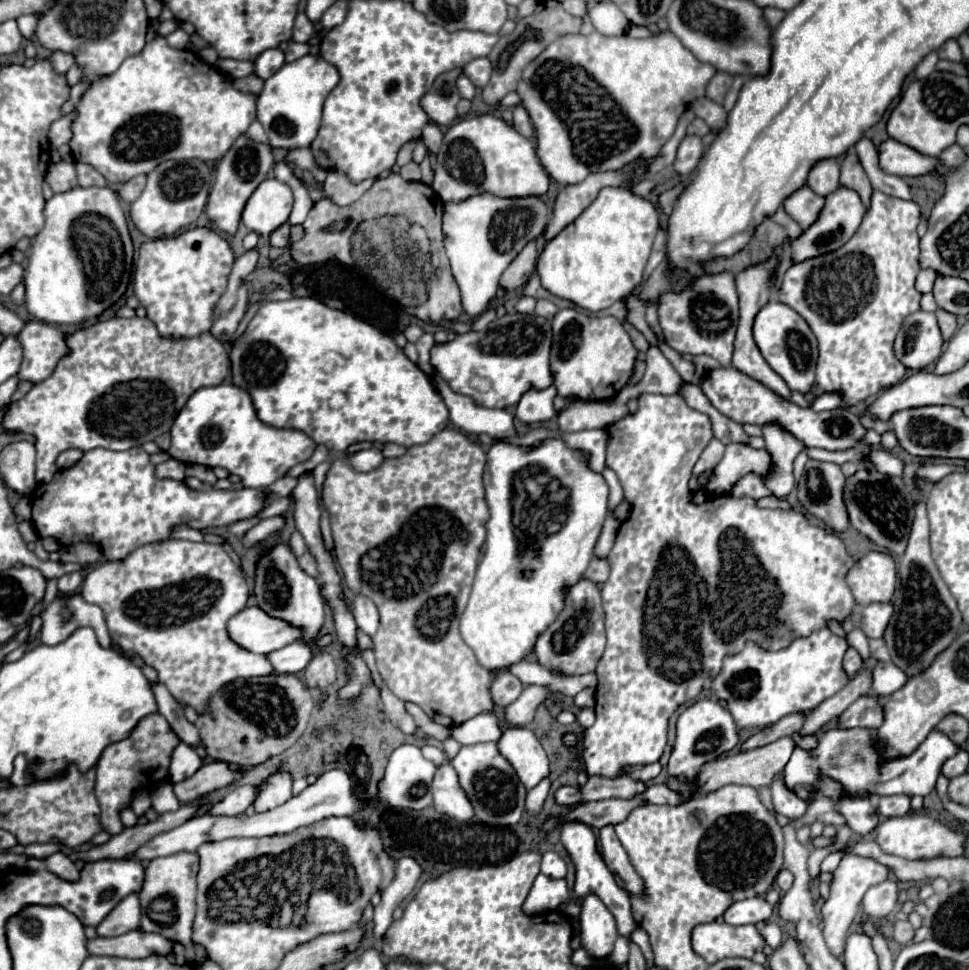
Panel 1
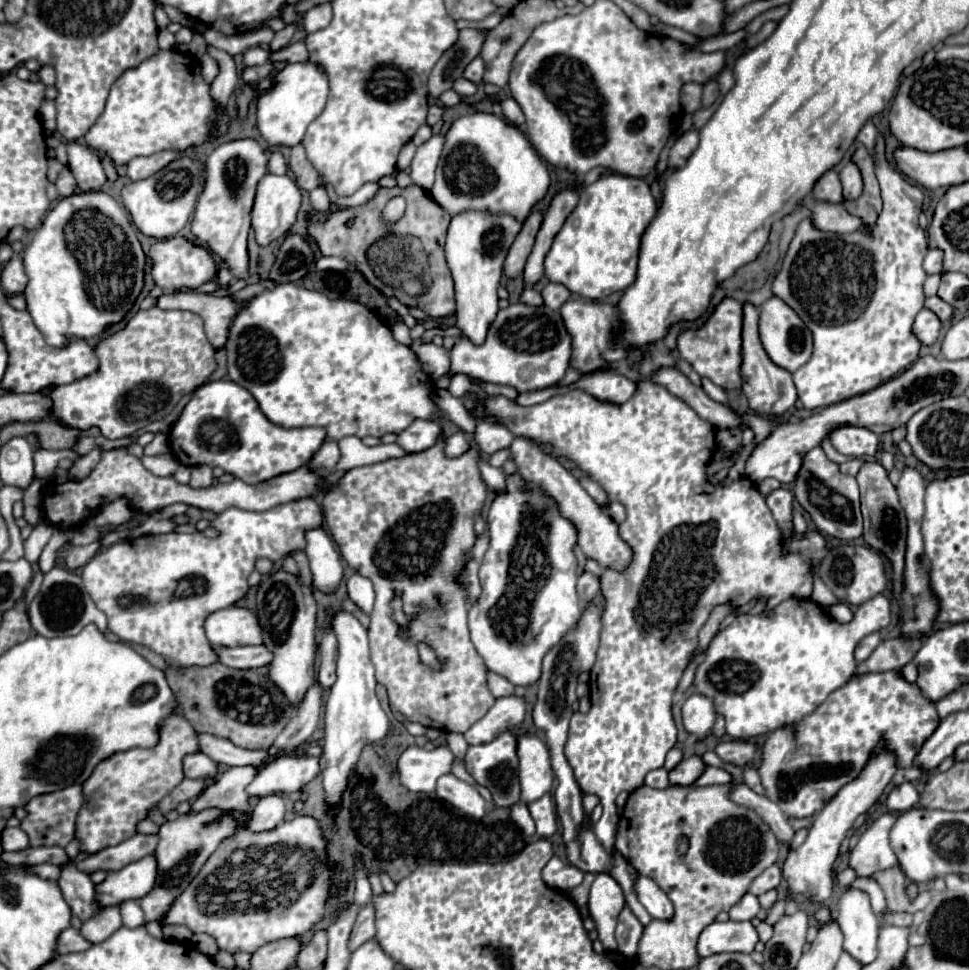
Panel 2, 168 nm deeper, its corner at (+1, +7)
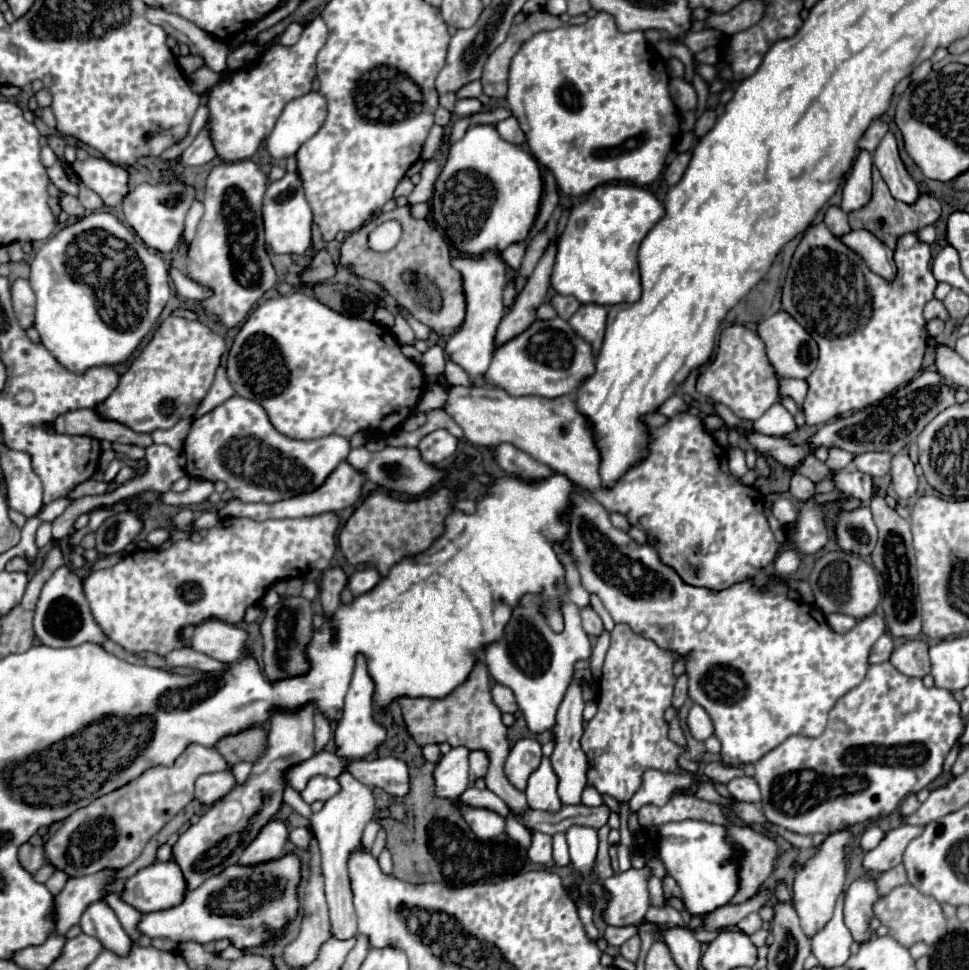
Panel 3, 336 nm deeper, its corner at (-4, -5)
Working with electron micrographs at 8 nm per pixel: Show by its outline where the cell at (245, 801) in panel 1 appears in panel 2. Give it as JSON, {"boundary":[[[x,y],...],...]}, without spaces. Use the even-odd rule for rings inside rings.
{"boundary":[[[279,760],[279,764],[271,764],[271,768],[263,768],[255,780],[247,786],[249,796],[267,796],[267,794],[291,794],[301,792],[315,776],[319,774],[319,760]]]}

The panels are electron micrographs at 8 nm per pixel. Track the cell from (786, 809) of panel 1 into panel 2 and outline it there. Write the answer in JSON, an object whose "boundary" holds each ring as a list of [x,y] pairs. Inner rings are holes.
{"boundary":[[[899,670],[855,674],[801,722],[777,728],[767,736],[757,770],[765,796],[779,804],[789,818],[809,818],[861,774],[881,740],[895,754],[897,768],[909,768],[939,722],[935,702],[917,684],[907,682]]]}

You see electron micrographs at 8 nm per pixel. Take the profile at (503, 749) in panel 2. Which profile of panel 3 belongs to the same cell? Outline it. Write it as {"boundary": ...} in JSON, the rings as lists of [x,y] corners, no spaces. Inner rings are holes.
{"boundary":[[[532,738],[518,740],[510,748],[510,754],[504,762],[504,774],[510,780],[510,784],[520,792],[524,792],[528,776],[538,768],[540,758],[542,758],[542,750],[538,740],[532,740]]]}

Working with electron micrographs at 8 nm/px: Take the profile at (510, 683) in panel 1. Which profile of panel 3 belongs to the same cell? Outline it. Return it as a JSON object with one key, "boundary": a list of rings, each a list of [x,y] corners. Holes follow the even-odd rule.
{"boundary":[[[494,684],[492,700],[500,708],[500,712],[512,712],[514,714],[518,710],[518,704],[516,704],[516,698],[514,698],[512,690],[502,686],[502,684]]]}

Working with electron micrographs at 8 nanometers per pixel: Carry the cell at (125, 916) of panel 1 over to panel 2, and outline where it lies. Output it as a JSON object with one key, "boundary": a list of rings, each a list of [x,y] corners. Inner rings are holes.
{"boundary":[[[115,906],[115,908],[103,908],[95,918],[83,922],[79,932],[91,944],[99,944],[119,928],[121,928],[121,914],[119,914],[119,908]]]}

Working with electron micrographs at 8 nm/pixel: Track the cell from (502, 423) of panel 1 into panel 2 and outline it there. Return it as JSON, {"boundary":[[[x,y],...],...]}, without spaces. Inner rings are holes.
{"boundary":[[[559,460],[567,470],[571,470],[575,476],[577,476],[577,480],[583,484],[583,488],[593,496],[593,500],[597,502],[597,504],[601,504],[601,506],[609,506],[609,498],[607,498],[607,494],[605,494],[605,490],[599,486],[599,484],[595,484],[593,480],[587,480],[587,476],[583,476],[583,472],[575,472],[575,468],[571,468],[571,464],[567,464],[567,460]]]}

